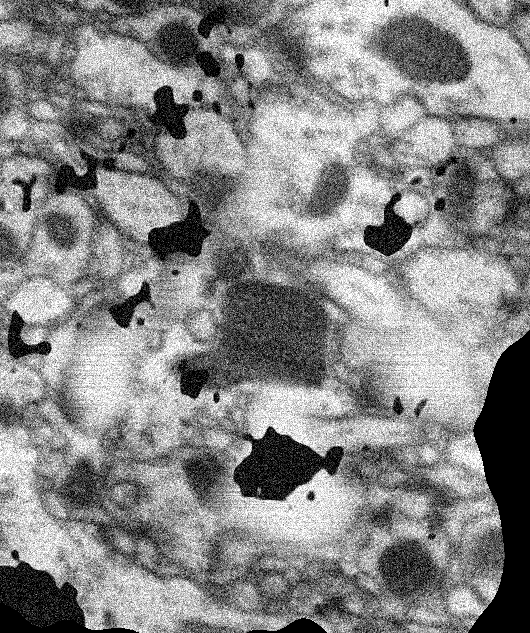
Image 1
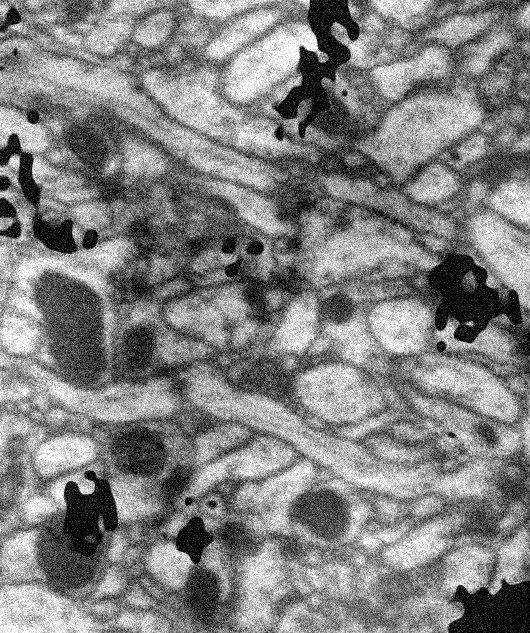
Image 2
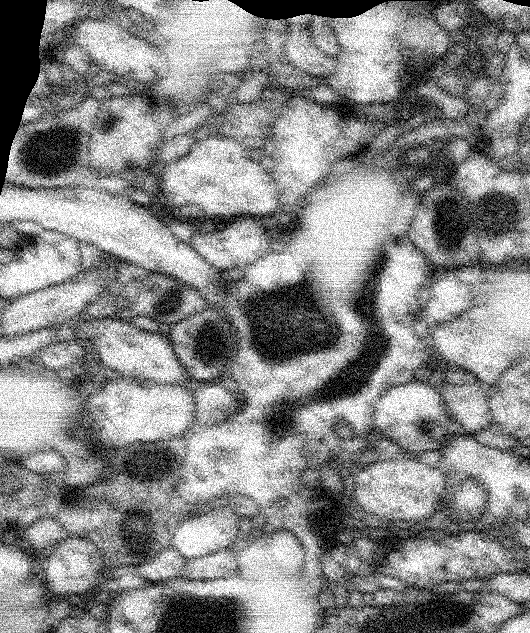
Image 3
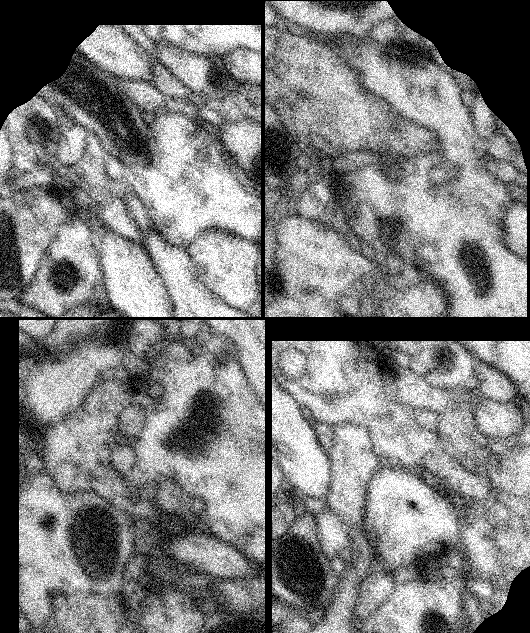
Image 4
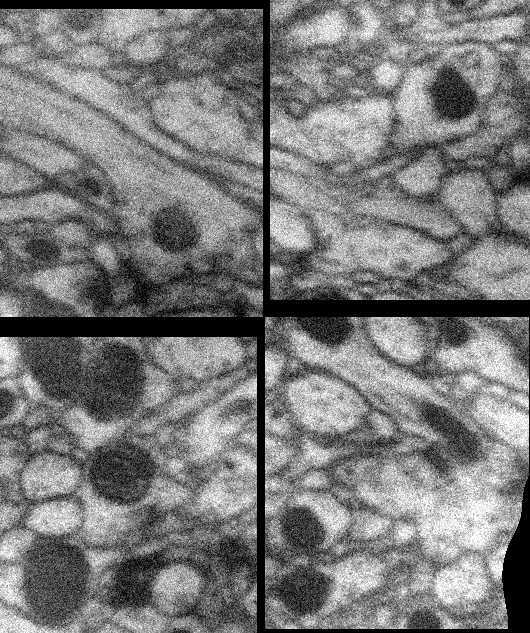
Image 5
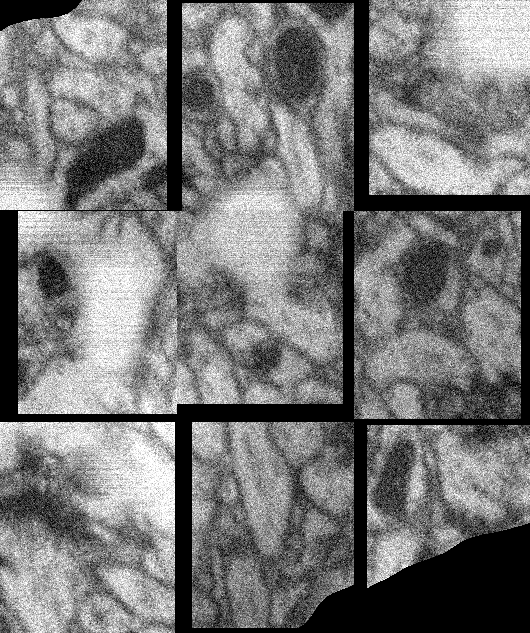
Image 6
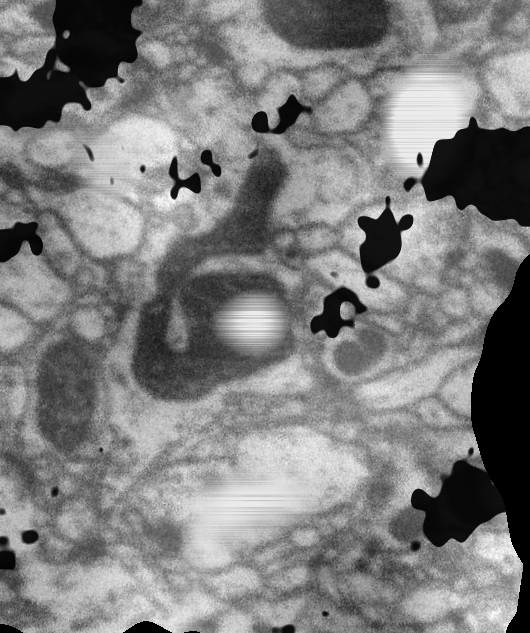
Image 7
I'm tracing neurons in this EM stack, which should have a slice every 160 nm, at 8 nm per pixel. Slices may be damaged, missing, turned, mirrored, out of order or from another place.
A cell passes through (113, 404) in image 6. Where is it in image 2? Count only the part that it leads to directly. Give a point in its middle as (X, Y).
(263, 457)

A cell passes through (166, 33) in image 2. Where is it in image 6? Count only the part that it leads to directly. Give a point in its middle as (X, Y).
(436, 54)

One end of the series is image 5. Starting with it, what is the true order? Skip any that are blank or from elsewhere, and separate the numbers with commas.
5, 2, 6, 4, 1, 7, 3

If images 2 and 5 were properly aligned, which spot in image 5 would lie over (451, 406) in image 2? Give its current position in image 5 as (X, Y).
(443, 417)

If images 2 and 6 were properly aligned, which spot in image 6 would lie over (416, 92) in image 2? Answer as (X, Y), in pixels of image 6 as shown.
(480, 331)

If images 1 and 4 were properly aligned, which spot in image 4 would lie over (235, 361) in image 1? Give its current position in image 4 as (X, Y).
(179, 450)

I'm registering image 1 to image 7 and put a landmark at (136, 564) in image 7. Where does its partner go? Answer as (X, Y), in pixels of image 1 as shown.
(123, 550)

